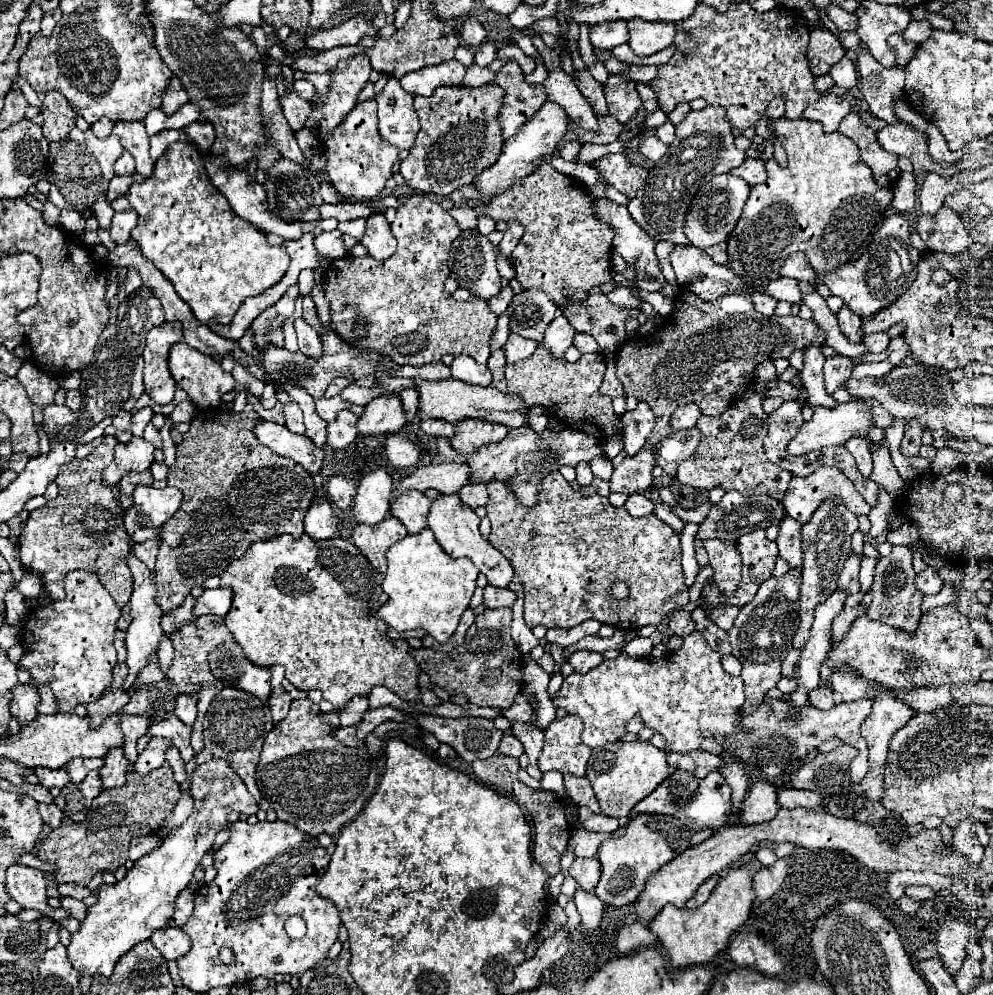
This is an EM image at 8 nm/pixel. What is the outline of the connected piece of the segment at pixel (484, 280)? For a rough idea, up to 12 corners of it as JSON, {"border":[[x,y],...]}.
{"border":[[461,231],[449,251],[451,277],[487,301],[501,291],[485,235]]}

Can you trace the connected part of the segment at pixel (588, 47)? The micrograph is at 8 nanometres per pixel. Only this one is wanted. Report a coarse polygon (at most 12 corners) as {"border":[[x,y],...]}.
{"border":[[589,25],[580,26],[579,53],[585,67],[598,62],[589,41]]}

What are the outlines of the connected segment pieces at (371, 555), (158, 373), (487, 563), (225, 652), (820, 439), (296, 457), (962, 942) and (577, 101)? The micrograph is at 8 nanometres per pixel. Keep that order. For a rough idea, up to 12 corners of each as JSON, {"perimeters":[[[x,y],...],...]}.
{"perimeters":[[[395,517],[357,525],[353,543],[379,573],[387,549],[409,533]],[[165,321],[147,335],[145,393],[167,405],[175,379],[167,355],[183,327]],[[439,495],[427,515],[447,555],[469,557],[489,585],[513,567],[479,533],[461,497]],[[235,639],[211,651],[224,686],[269,699],[271,671],[253,665]],[[851,397],[835,409],[815,407],[787,445],[793,455],[865,439],[871,403]],[[257,421],[253,433],[277,455],[309,473],[321,471],[323,449],[285,425]],[[966,919],[941,925],[935,947],[949,975],[961,969],[977,929]],[[565,71],[549,73],[547,97],[583,129],[599,133],[597,117]]]}

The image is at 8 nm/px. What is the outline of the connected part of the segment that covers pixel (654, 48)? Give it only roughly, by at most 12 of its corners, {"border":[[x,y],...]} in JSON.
{"border":[[627,21],[629,47],[639,57],[673,43],[675,23]]}

